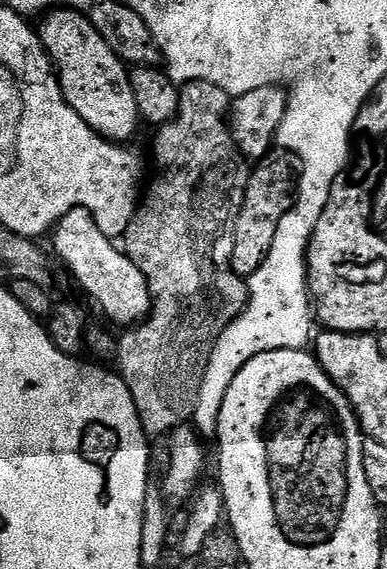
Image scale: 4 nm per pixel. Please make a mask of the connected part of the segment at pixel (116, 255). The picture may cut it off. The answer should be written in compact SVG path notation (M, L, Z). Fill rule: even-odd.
M77 206L69 210L52 231L53 253L66 261L79 284L94 297L94 302L121 328L129 328L142 321L150 313L152 295L148 280L140 268L126 255L125 249L118 250L115 243L94 223L87 210Z

